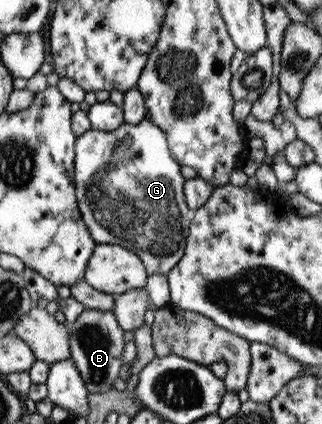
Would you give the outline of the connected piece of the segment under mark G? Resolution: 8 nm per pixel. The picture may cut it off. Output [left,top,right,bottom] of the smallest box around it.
[72,118,194,275]

